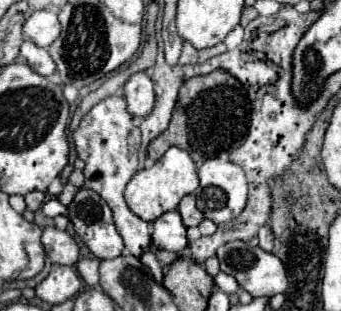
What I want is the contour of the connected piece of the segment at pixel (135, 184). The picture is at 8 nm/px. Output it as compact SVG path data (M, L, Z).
M171 147L153 167L141 169L135 173L135 177L125 187L125 201L127 201L127 207L137 217L141 217L147 223L153 223L153 219L159 219L165 211L175 211L177 203L185 195L195 193L197 187L199 187L199 177L197 177L197 167L193 159L189 157L187 151L179 147Z

